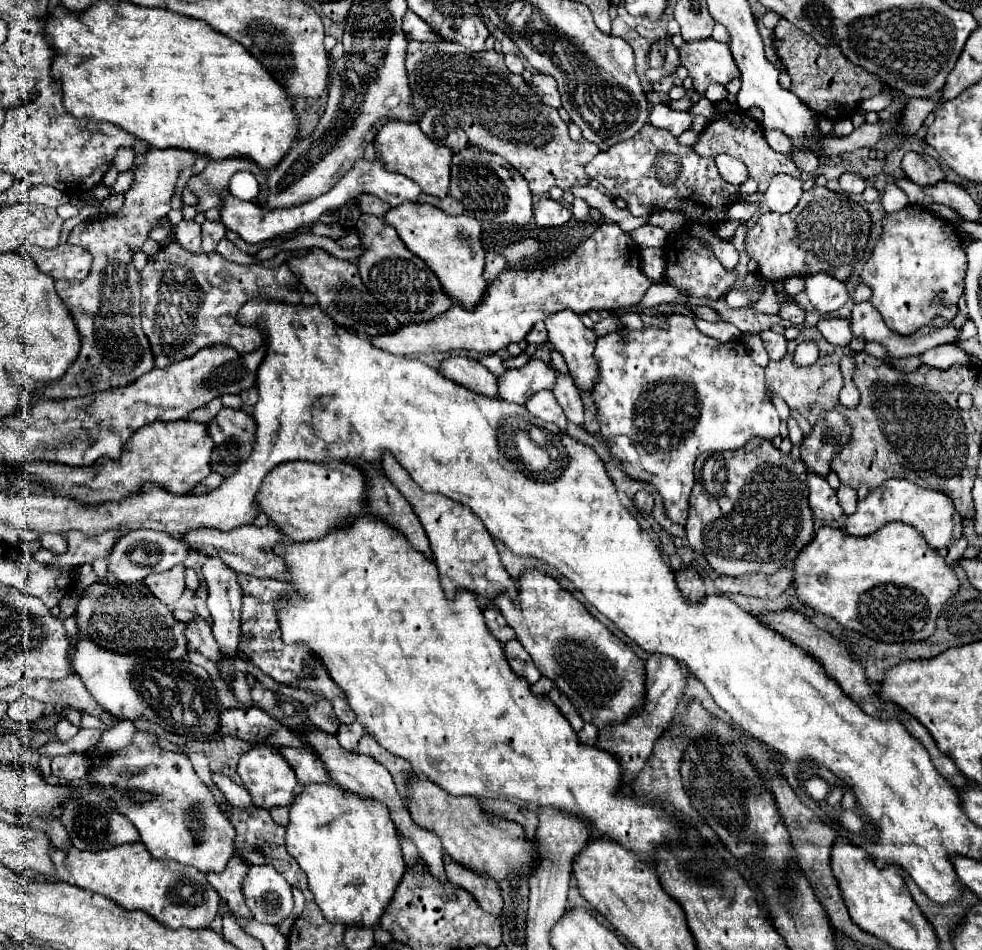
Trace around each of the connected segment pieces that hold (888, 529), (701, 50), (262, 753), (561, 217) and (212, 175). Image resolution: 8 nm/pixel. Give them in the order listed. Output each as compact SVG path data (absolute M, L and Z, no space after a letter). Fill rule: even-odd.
M887 523L867 537L847 535L841 529L823 525L815 531L811 543L799 551L793 573L793 587L803 605L833 617L845 629L859 631L861 635L885 643L919 641L933 635L943 603L959 589L959 579L951 565L947 565L943 557L923 541L917 529L907 523Z
M711 37L701 41L685 41L679 47L679 59L689 71L693 87L699 95L705 93L711 81L727 85L731 79L739 77L739 69L733 61L729 45L713 41Z
M265 745L251 747L247 753L241 755L237 773L239 773L241 781L245 783L245 789L251 793L255 807L261 807L261 809L289 807L293 803L293 799L297 797L299 783L293 775L293 769L287 765L285 757L275 747L265 747Z
M541 197L535 203L533 217L539 227L563 227L565 223L569 223L571 211L569 211L569 207L565 207L559 201L553 201L549 197Z
M227 157L223 161L209 161L201 173L191 175L187 187L199 197L195 205L197 213L221 209L223 193L229 191L229 179L237 171L249 171L249 167L255 167L255 163L251 163L247 157Z

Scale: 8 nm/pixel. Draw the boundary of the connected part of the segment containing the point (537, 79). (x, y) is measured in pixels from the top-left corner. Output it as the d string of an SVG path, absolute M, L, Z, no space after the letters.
M535 73L529 85L533 87L533 91L541 97L541 101L543 101L545 105L551 105L551 107L555 107L555 109L561 109L561 95L559 95L559 91L557 91L557 83L555 83L553 77Z

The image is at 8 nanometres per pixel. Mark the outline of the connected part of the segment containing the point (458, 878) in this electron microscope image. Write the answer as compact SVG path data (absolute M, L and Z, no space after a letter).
M445 855L445 871L447 871L447 879L453 885L471 893L477 899L477 903L483 907L485 913L501 917L503 897L501 897L499 885L493 879L487 879L483 875L477 875L473 871L457 865L453 859L449 859L449 855Z

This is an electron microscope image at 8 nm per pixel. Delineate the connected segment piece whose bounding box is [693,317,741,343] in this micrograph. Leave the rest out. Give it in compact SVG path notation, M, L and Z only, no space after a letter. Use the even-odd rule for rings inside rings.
M693 317L695 319L695 323L697 323L697 327L701 329L701 332L721 341L723 343L731 340L731 339L740 339L741 332L735 327L733 324L729 323L726 325L723 322L713 323L708 322L703 319L699 319L699 317Z

